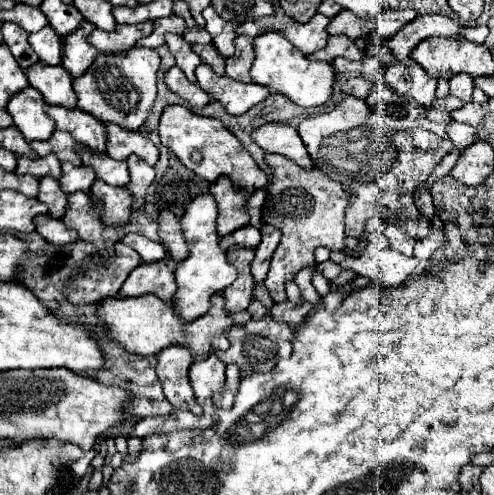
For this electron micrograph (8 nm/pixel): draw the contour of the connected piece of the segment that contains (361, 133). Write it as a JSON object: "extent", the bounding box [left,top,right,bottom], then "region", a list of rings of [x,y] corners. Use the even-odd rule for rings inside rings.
{"extent":[298,96,452,238],"region":[[[348,96],[332,112],[302,120],[298,132],[314,166],[324,170],[328,178],[340,182],[350,194],[350,206],[346,208],[348,236],[362,234],[364,222],[378,216],[414,238],[424,238],[432,232],[432,220],[420,216],[420,210],[414,206],[414,192],[428,180],[440,158],[452,150],[452,140],[440,138],[424,128],[392,132],[388,136],[384,132],[384,136],[380,136],[368,126],[370,114],[372,110],[366,100]],[[348,130],[352,130],[352,134],[346,134]]]}

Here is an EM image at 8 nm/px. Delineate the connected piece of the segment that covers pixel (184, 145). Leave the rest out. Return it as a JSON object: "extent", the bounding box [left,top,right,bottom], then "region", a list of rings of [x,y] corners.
{"extent":[160,106,268,190],"region":[[[166,106],[160,118],[160,142],[168,146],[178,160],[202,176],[208,182],[216,182],[218,176],[228,176],[236,184],[236,188],[246,190],[258,190],[268,184],[268,176],[258,168],[258,164],[252,160],[250,152],[220,124],[216,118],[206,118],[200,114],[194,114],[186,106]]]}

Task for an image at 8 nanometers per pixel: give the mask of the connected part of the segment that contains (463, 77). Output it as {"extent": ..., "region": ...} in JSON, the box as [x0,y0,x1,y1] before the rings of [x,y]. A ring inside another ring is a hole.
{"extent":[450,74,472,102],"region":[[[456,74],[450,78],[450,94],[462,98],[464,102],[470,102],[472,100],[472,76],[468,74]]]}

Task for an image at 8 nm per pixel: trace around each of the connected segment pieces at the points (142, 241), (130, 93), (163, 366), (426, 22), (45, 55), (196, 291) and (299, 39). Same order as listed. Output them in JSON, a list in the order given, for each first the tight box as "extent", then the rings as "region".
[{"extent":[122,234,166,262],"region":[[[126,234],[122,238],[122,242],[132,246],[142,256],[142,262],[156,262],[156,260],[162,260],[166,256],[164,244],[154,242],[142,234]]]},{"extent":[74,46,160,130],"region":[[[134,46],[124,54],[98,54],[86,74],[74,78],[78,108],[106,124],[120,124],[124,130],[138,130],[150,116],[156,100],[156,72],[160,56],[156,50]]]},{"extent":[156,344,202,416],"region":[[[172,344],[158,352],[156,374],[162,382],[166,400],[170,400],[170,404],[174,408],[188,410],[188,412],[200,416],[202,408],[196,402],[196,396],[194,396],[190,380],[188,380],[188,368],[192,362],[194,362],[194,358],[188,352],[188,348],[182,348],[180,344]]]},{"extent":[388,12,466,60],"region":[[[438,12],[438,14],[424,14],[414,18],[410,24],[406,24],[400,32],[396,32],[388,40],[388,48],[394,52],[398,60],[404,60],[410,56],[412,48],[432,36],[460,36],[460,32],[466,26],[462,26],[458,20],[452,20],[450,16]]]},{"extent":[28,26,62,64],"region":[[[44,26],[38,32],[32,32],[28,36],[28,42],[32,44],[32,48],[36,50],[38,58],[46,64],[56,64],[56,60],[62,60],[62,38],[56,36],[56,32],[52,32],[50,26]]]},{"extent":[174,194,238,320],"region":[[[200,194],[196,196],[196,200],[192,200],[184,216],[180,218],[184,236],[188,240],[190,256],[184,262],[180,262],[178,268],[174,270],[176,284],[178,284],[178,290],[174,294],[174,300],[176,300],[174,306],[184,320],[194,320],[204,316],[204,312],[208,312],[210,308],[210,296],[222,292],[238,276],[238,270],[234,268],[234,264],[228,262],[226,252],[220,250],[220,238],[216,232],[216,216],[218,216],[218,206],[212,194]]]},{"extent":[236,6,330,54],"region":[[[276,6],[276,12],[272,16],[244,22],[236,28],[236,32],[250,36],[250,38],[256,38],[258,34],[270,32],[270,30],[282,32],[300,52],[312,54],[312,52],[324,48],[324,44],[328,42],[328,32],[326,32],[328,22],[330,22],[328,16],[316,14],[310,22],[300,24],[300,22],[292,20],[290,16],[286,16],[280,6]]]}]

